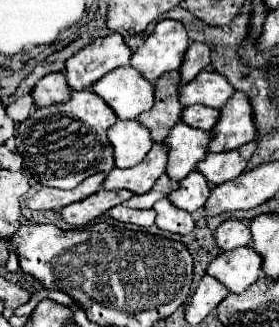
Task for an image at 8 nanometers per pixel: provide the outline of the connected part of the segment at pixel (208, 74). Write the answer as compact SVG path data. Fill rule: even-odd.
M203 70L195 80L191 80L185 86L179 86L179 102L183 106L193 106L193 104L203 104L209 108L221 108L233 94L235 90L223 80L221 74L215 70Z

